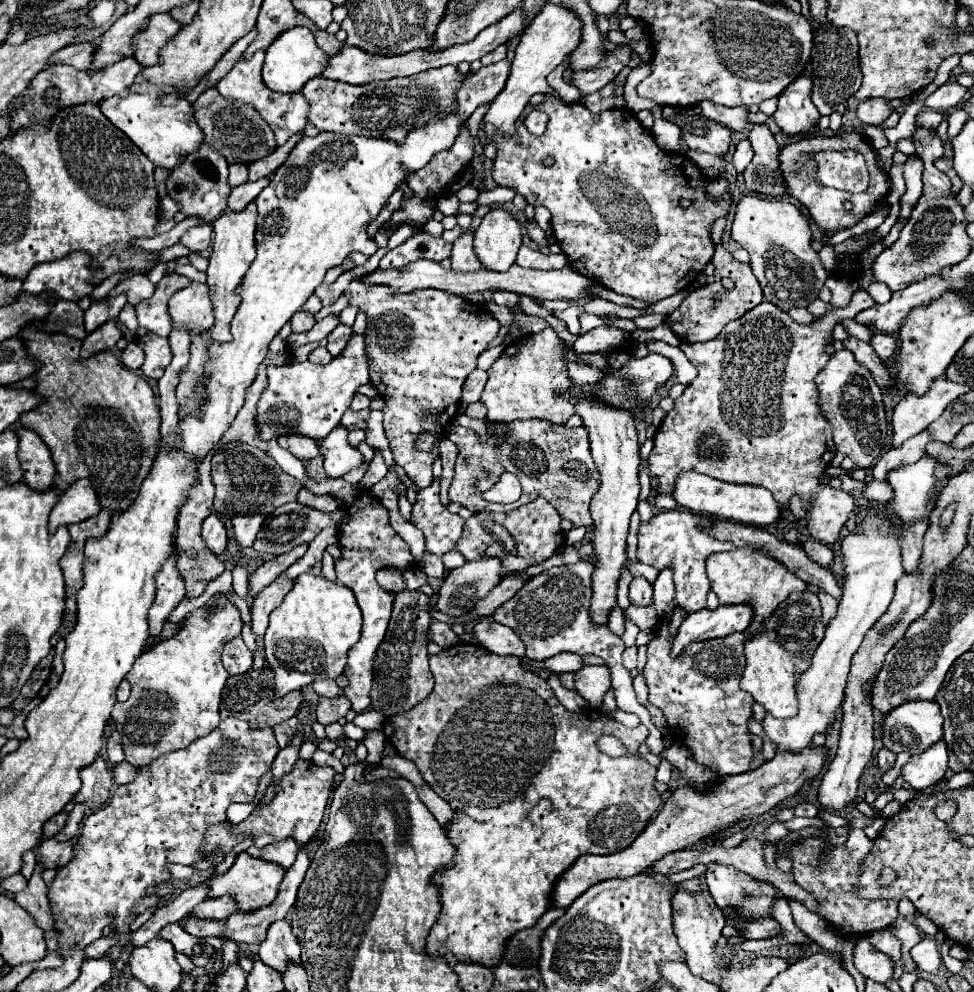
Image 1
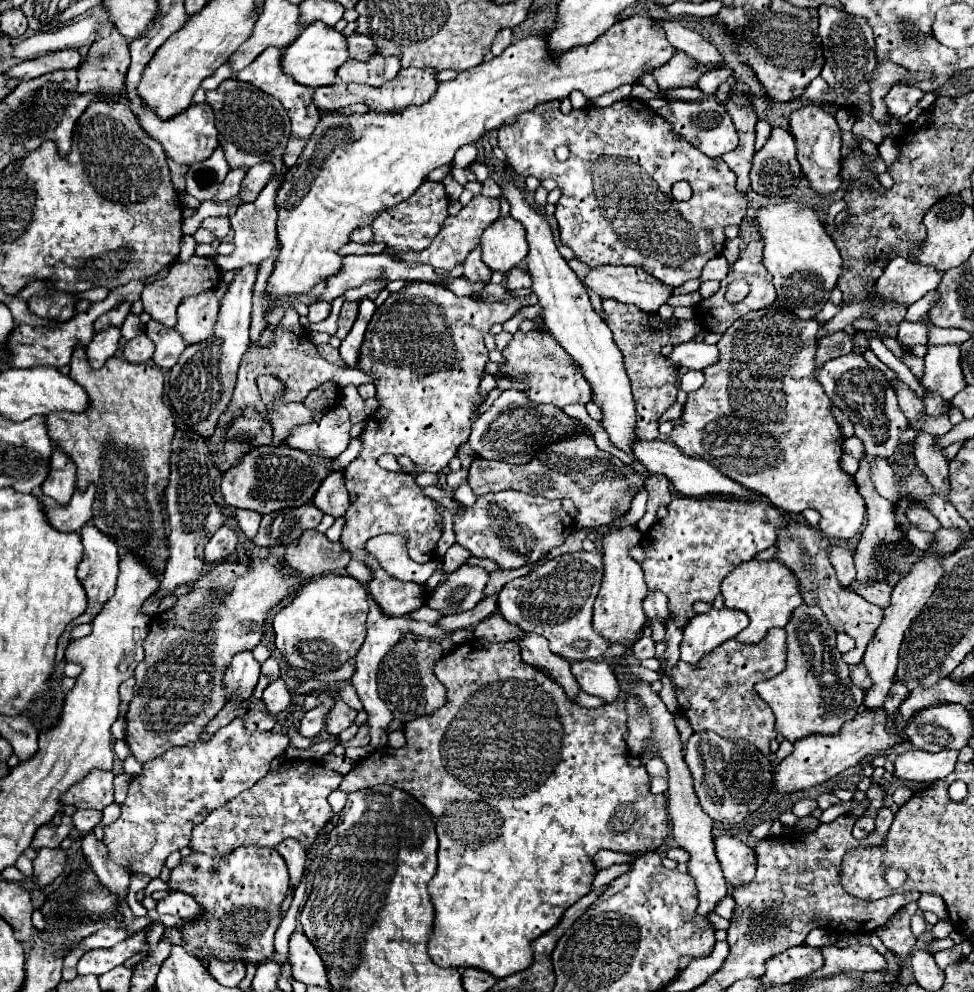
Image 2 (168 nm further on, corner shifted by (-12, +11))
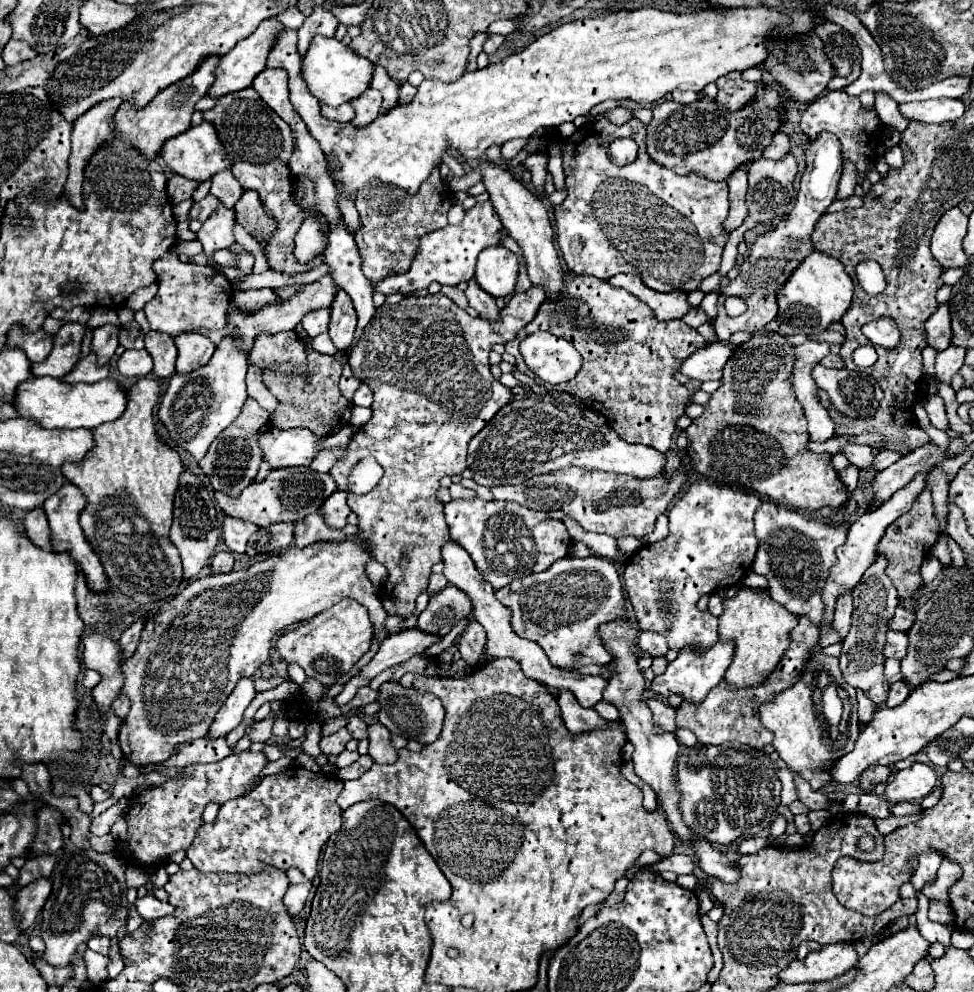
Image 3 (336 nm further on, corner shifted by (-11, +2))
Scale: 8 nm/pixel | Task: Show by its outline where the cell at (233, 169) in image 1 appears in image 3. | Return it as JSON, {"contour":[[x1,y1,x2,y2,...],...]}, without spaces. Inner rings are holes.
{"contour":[[212,193,208,197,204,197,204,201,198,201,192,205,190,209,190,219,200,219,200,221,206,221,216,209,218,209,220,201,218,197,214,197]]}

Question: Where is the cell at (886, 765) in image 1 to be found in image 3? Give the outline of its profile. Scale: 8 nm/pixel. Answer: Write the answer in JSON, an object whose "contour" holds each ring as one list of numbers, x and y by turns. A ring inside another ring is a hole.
{"contour":[[898,681,894,685,890,685,890,691,888,691,888,699,886,699,886,705,888,707,898,707,906,697,910,695,910,689,904,681]]}

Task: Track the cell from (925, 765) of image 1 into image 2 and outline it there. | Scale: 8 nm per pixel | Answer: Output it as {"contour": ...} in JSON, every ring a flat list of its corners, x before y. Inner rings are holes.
{"contour":[[911,750,903,752,895,760,893,776,897,780,909,780,909,782,935,782,945,776,949,776,957,762,957,750,945,750,945,752,925,752,925,750]]}

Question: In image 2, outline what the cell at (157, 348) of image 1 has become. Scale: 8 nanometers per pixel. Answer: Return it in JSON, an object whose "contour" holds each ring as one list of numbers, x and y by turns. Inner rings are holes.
{"contour":[[149,320,149,324,145,326,145,334,155,344,153,362,163,370,173,368,185,350,185,342,181,340,181,334,177,334,175,328,167,328,155,320]]}

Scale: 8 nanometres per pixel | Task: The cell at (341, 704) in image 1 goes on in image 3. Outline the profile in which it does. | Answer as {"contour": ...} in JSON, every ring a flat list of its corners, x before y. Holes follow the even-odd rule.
{"contour":[[342,727,342,729,338,729,336,733,322,737,320,747,322,747,324,755,340,755,340,751,344,751,344,747,346,747,346,743,348,743,350,739,352,739,352,735,348,733,346,727]]}

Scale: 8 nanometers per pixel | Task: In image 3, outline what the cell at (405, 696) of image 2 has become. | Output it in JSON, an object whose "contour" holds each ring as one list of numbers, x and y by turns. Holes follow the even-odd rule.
{"contour":[[386,681,378,689,378,721,386,725,392,735,402,735,406,739,414,739,418,743,432,743,442,731,442,721,444,721,444,707,438,697,432,693,420,693,414,687,404,687,398,681]]}

